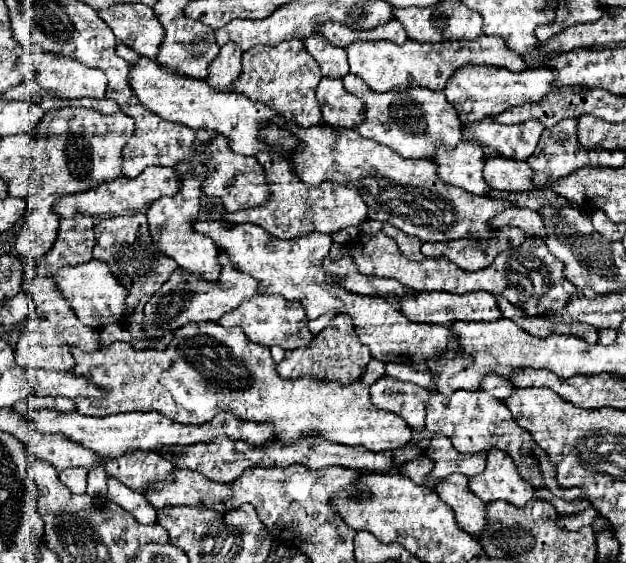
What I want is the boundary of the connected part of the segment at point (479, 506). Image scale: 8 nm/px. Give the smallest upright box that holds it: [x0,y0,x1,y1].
[434,473,488,537]

